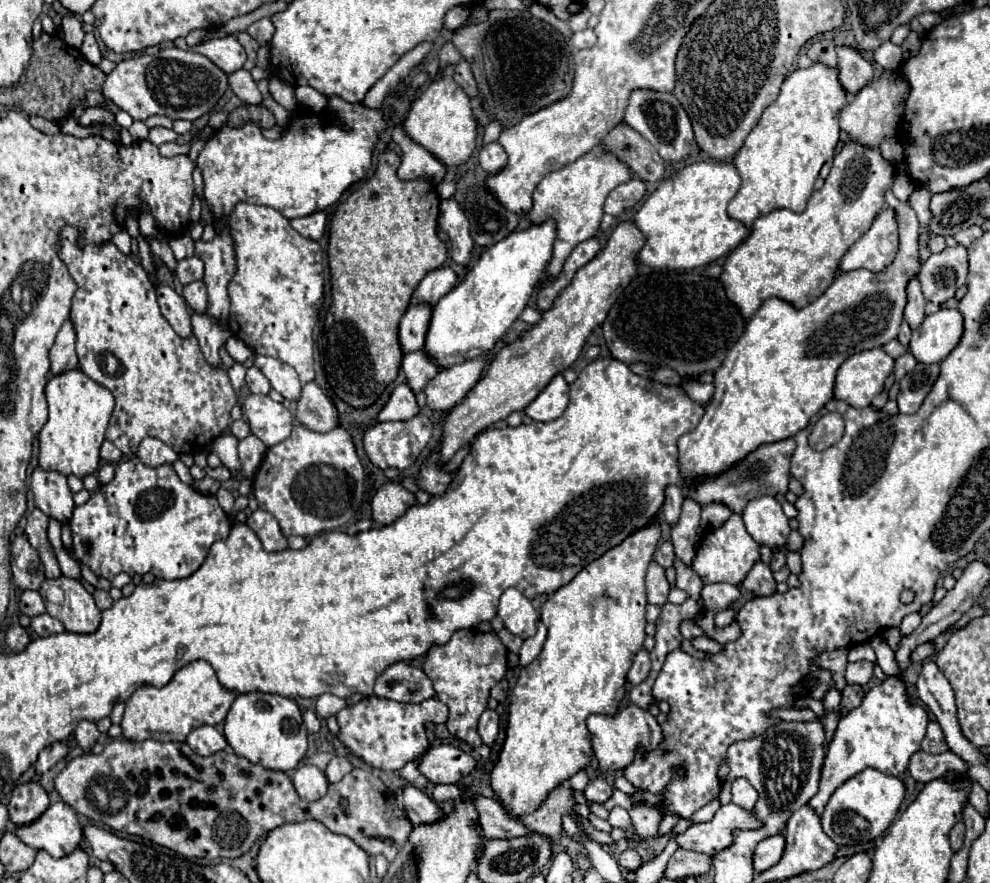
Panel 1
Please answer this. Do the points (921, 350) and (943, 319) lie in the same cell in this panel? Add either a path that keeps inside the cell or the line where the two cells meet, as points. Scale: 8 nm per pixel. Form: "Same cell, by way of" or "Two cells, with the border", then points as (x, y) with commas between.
Same cell, by way of (929, 329)

